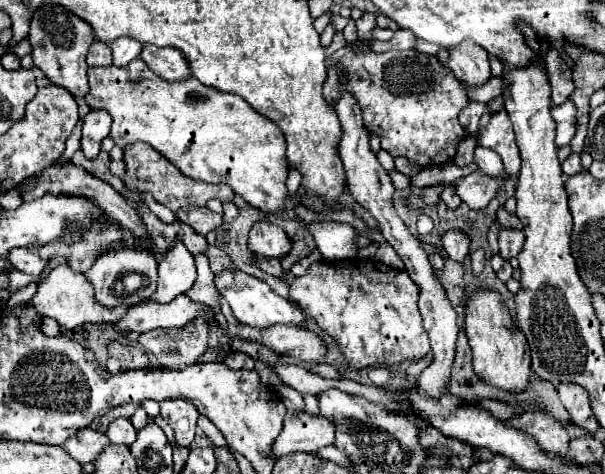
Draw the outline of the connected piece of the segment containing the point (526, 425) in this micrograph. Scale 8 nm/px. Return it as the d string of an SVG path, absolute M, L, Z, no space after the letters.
M524 412L518 416L512 416L506 420L506 424L512 424L512 428L520 428L520 432L528 432L544 448L546 452L560 452L568 454L568 434L560 426L558 420L546 416L544 412Z

